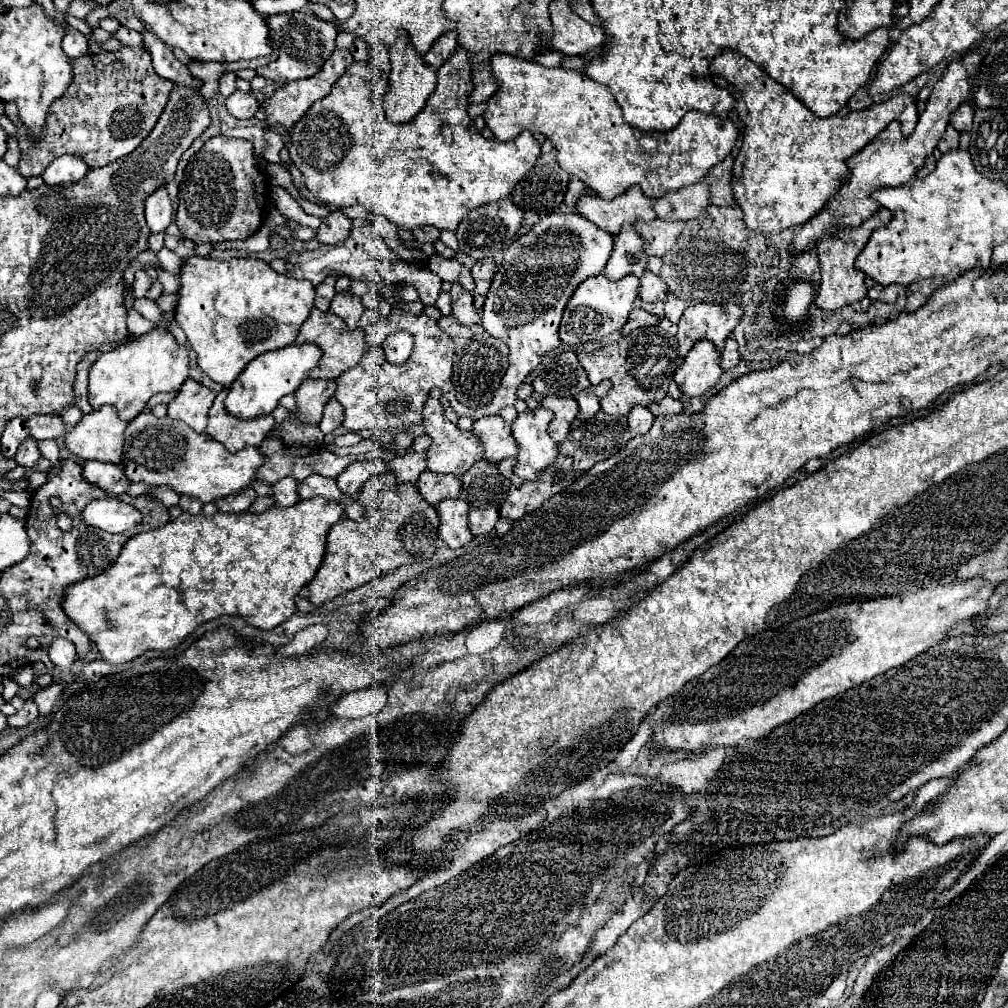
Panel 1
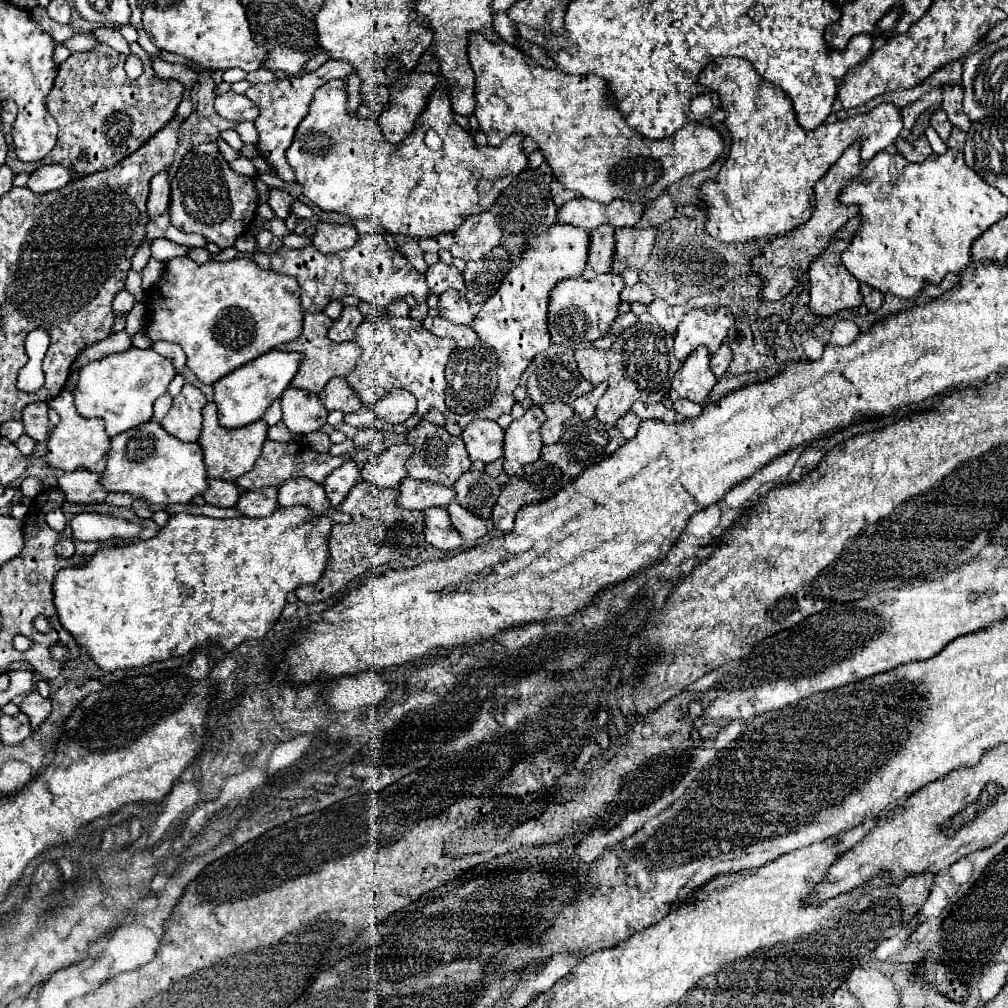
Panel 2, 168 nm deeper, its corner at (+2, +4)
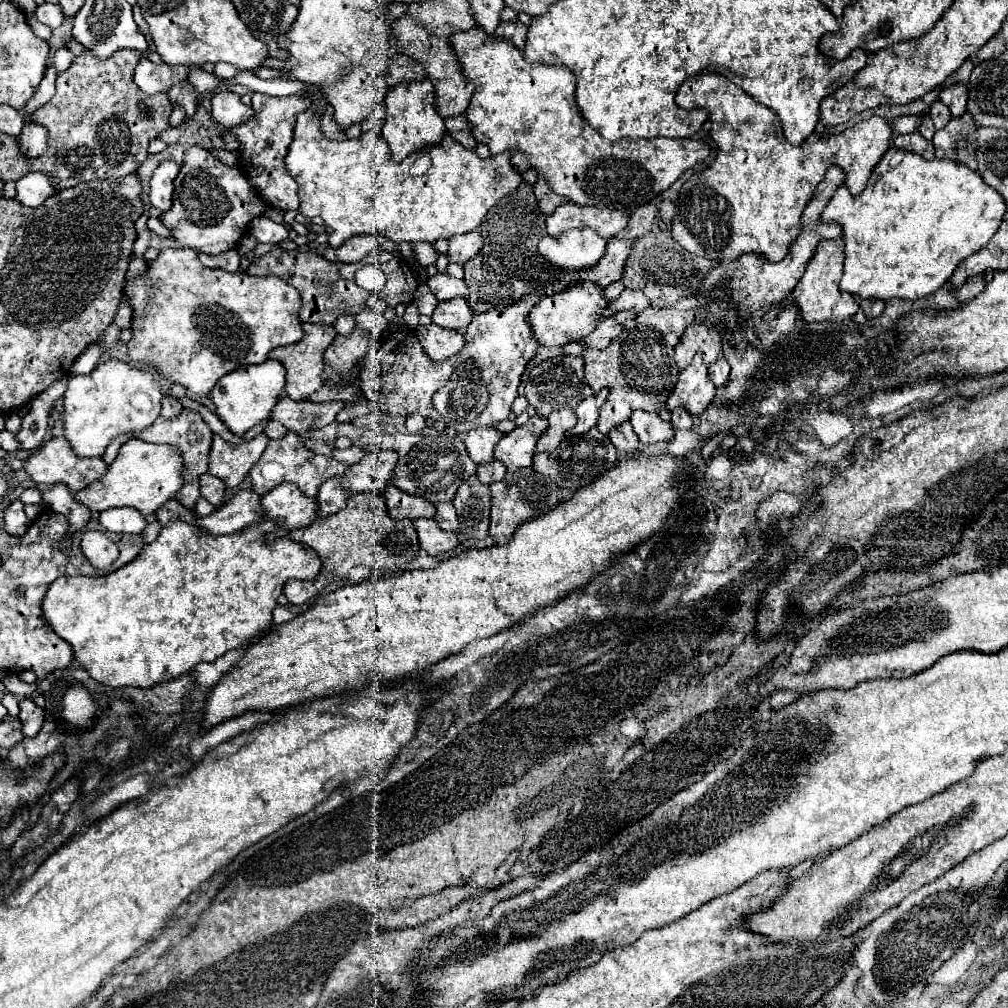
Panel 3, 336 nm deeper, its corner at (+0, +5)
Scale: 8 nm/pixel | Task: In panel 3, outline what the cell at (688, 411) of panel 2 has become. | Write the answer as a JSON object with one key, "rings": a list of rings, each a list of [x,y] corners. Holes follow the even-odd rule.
{"rings":[[[677,407],[677,409],[671,411],[671,425],[673,425],[675,431],[679,431],[679,429],[691,429],[693,417],[685,409]]]}

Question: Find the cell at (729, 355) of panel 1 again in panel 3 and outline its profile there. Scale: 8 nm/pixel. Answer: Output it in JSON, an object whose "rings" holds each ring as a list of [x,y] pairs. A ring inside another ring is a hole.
{"rings":[[[719,357],[713,365],[709,365],[709,377],[715,383],[715,387],[725,385],[725,381],[729,377],[729,363],[725,361],[725,357]]]}

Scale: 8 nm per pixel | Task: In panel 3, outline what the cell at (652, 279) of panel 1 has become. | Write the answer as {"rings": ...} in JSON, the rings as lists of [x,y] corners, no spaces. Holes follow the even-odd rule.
{"rings":[[[625,289],[615,301],[609,303],[609,309],[613,313],[619,313],[619,311],[625,311],[625,309],[633,309],[633,313],[641,313],[643,309],[649,307],[649,299],[643,295],[643,291],[631,291],[631,289]]]}

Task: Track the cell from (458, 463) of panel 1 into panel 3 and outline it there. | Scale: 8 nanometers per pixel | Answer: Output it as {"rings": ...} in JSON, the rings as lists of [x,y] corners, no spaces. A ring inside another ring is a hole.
{"rings":[[[425,427],[417,435],[409,433],[393,433],[385,435],[381,443],[381,433],[363,433],[353,445],[361,447],[363,451],[373,451],[373,449],[393,449],[397,451],[397,467],[391,475],[391,481],[397,489],[403,493],[411,493],[413,497],[421,497],[431,501],[433,505],[453,501],[457,489],[471,477],[475,475],[475,463],[467,455],[467,449],[459,437],[449,437],[437,433],[433,427]]]}

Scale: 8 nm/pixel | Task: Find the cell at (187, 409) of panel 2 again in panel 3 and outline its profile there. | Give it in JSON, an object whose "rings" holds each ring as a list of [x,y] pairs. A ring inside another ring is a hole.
{"rings":[[[185,409],[185,411],[183,411],[179,417],[175,417],[175,419],[157,417],[157,421],[155,421],[149,429],[141,429],[141,433],[123,433],[123,435],[117,435],[117,437],[109,443],[109,447],[107,447],[105,455],[103,455],[103,461],[105,461],[107,465],[113,463],[113,459],[117,457],[119,447],[123,445],[123,441],[133,439],[133,437],[139,437],[141,441],[147,441],[147,443],[167,443],[167,445],[173,445],[175,449],[179,449],[185,469],[183,469],[183,485],[181,485],[181,489],[177,491],[177,497],[175,497],[175,499],[177,499],[183,507],[193,509],[195,503],[197,503],[197,499],[201,497],[201,493],[199,493],[199,475],[207,473],[207,459],[209,459],[211,437],[213,437],[213,431],[209,429],[209,425],[207,425],[197,413],[193,413],[193,411],[189,411],[189,409]]]}

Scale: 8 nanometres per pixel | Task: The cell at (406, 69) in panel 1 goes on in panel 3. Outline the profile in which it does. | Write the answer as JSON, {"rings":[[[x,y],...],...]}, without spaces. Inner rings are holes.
{"rings":[[[429,81],[401,83],[393,87],[385,97],[387,117],[383,123],[383,137],[389,143],[393,161],[403,161],[407,155],[439,145],[445,137],[445,123],[433,105],[433,85]]]}

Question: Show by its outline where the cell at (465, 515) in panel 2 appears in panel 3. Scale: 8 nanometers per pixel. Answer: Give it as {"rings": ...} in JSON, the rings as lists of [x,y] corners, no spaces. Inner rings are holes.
{"rings":[[[441,503],[441,505],[437,505],[437,513],[435,513],[433,519],[437,521],[437,525],[443,531],[455,531],[459,527],[457,513],[453,509],[453,503]]]}

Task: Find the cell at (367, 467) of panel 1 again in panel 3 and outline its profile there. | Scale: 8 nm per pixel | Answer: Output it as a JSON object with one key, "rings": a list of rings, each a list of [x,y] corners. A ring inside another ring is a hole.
{"rings":[[[333,477],[329,481],[325,481],[317,493],[317,505],[319,505],[319,515],[327,517],[333,515],[337,511],[341,511],[345,507],[347,501],[347,493],[341,489],[341,477]]]}

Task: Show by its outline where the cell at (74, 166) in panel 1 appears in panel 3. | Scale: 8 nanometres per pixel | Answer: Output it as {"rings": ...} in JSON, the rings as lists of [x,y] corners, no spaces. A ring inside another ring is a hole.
{"rings":[[[35,171],[21,177],[15,189],[17,189],[15,201],[19,201],[25,207],[33,207],[33,209],[43,205],[43,201],[55,193],[49,177],[45,177],[43,173],[35,173]]]}

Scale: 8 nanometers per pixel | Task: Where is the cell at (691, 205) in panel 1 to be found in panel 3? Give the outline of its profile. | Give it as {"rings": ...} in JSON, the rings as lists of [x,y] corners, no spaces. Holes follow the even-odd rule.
{"rings":[[[641,205],[629,213],[629,223],[627,227],[617,235],[619,239],[639,239],[645,233],[649,233],[653,221],[657,217],[657,207],[655,205]]]}

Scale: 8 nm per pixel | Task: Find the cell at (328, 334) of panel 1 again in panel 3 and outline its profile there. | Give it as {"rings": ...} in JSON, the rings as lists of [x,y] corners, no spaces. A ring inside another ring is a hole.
{"rings":[[[301,323],[305,335],[299,343],[293,345],[285,345],[285,347],[277,347],[269,353],[269,359],[277,359],[285,371],[287,371],[287,385],[285,385],[285,393],[287,397],[291,397],[293,401],[305,401],[313,391],[317,391],[319,387],[323,387],[323,379],[321,373],[325,369],[325,359],[323,353],[329,347],[329,343],[335,339],[337,331],[331,325],[317,325],[317,323]]]}

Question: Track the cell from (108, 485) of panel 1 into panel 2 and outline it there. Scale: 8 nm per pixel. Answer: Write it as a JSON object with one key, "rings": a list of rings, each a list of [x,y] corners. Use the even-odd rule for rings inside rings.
{"rings":[[[73,470],[71,474],[63,474],[59,478],[59,488],[65,492],[67,500],[75,504],[93,504],[107,498],[107,490],[99,486],[99,474],[91,474],[91,470]]]}

